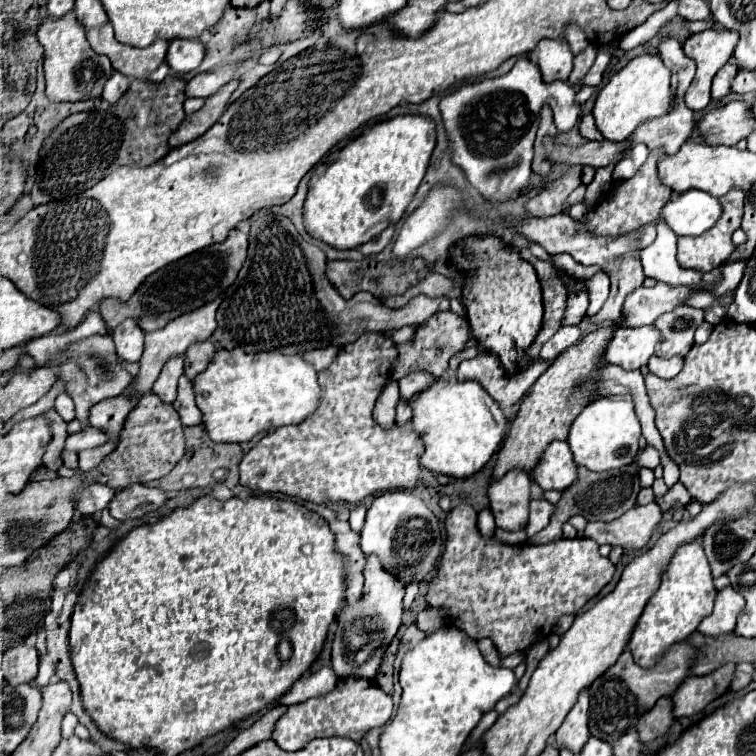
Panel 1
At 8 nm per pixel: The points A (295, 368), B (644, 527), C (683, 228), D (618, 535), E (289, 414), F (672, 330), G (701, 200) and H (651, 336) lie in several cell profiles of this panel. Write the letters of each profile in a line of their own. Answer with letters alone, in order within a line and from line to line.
A E
B D
C G
F
H

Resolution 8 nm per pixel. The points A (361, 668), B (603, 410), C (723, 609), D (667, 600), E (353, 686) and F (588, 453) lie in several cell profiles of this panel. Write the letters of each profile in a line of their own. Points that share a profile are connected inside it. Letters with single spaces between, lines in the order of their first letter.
A
B F
C
D
E

